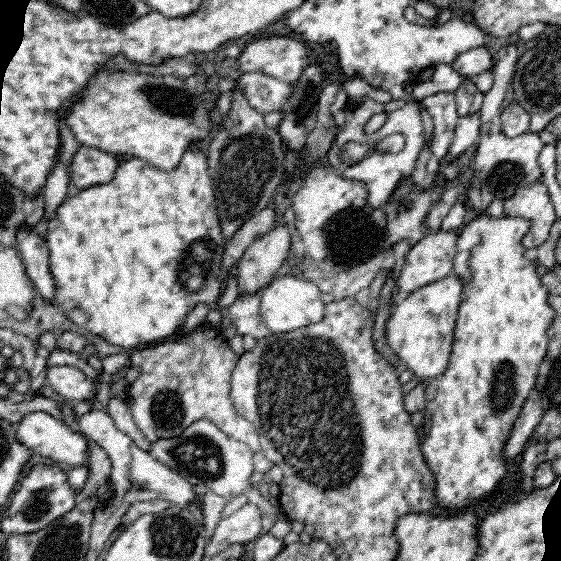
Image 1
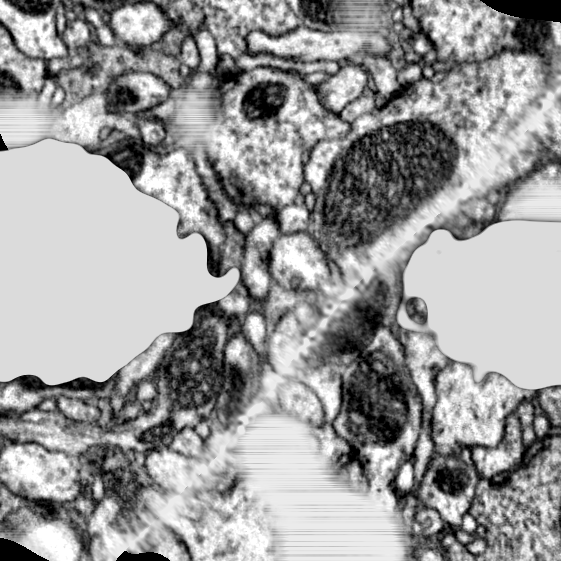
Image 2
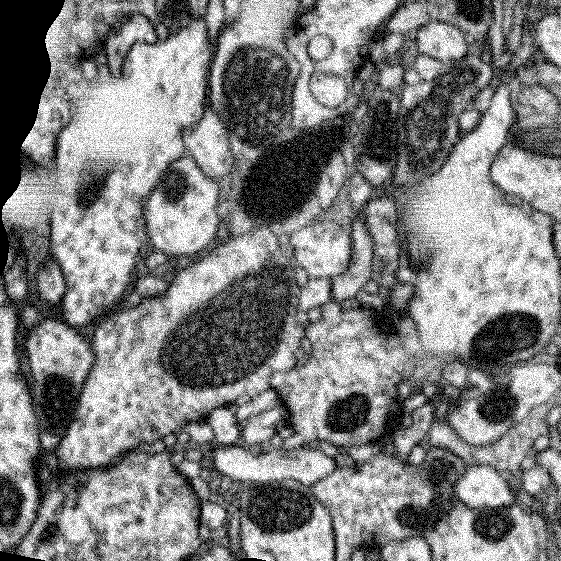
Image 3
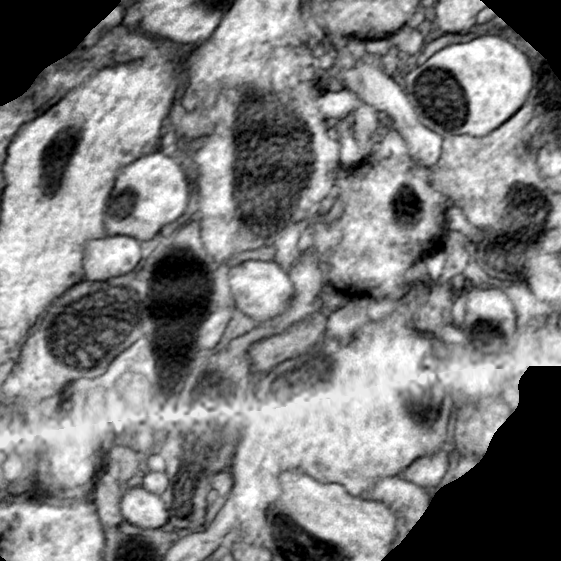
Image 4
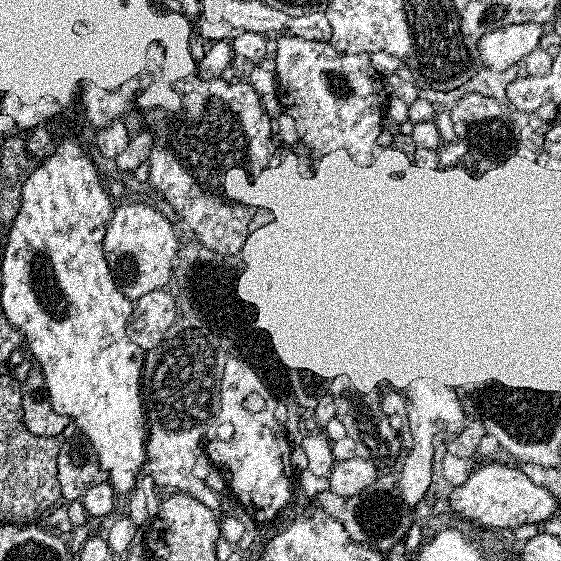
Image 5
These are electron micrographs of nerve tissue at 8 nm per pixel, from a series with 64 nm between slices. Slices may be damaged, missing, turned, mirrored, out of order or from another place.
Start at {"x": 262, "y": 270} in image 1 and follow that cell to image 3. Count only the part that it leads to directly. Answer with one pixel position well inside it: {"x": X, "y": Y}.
{"x": 343, "y": 288}

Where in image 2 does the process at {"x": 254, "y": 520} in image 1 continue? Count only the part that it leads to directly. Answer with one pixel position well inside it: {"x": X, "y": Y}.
{"x": 385, "y": 75}

